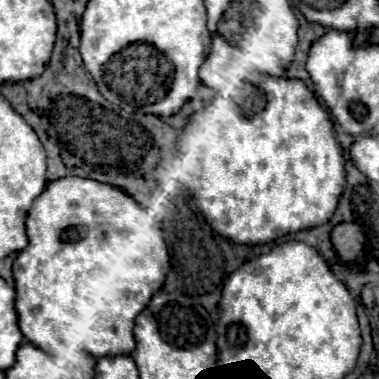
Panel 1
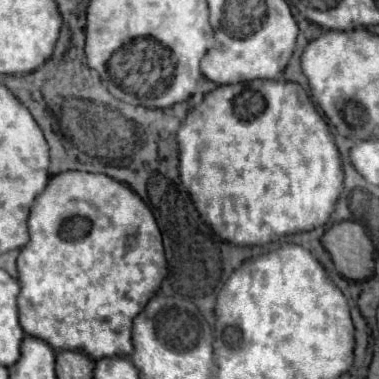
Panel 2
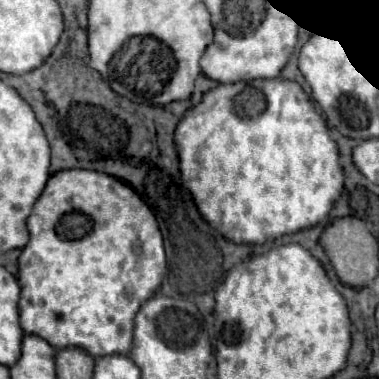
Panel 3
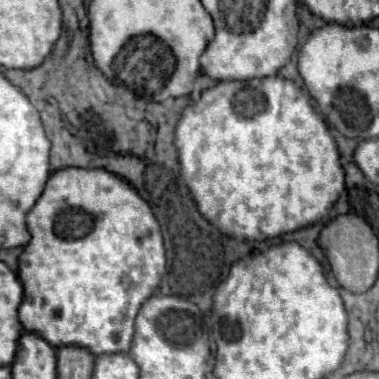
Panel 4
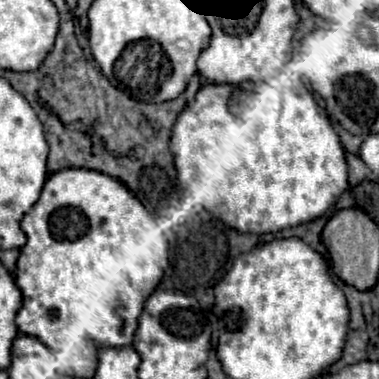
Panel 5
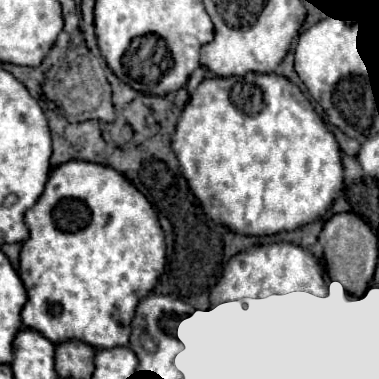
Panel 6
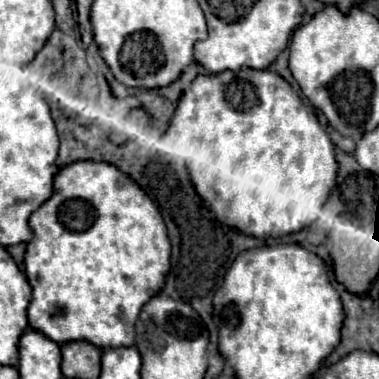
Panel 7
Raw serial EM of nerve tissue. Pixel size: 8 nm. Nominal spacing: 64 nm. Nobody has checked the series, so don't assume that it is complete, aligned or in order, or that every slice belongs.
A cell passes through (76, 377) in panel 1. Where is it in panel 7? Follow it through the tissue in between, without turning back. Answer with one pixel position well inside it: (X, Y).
(81, 360)

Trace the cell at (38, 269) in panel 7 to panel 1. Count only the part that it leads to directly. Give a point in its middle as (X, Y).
(94, 264)

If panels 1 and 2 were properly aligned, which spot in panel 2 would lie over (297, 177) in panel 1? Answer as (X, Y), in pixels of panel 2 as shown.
(294, 181)

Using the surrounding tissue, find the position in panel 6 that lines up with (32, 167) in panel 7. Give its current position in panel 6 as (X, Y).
(26, 165)

